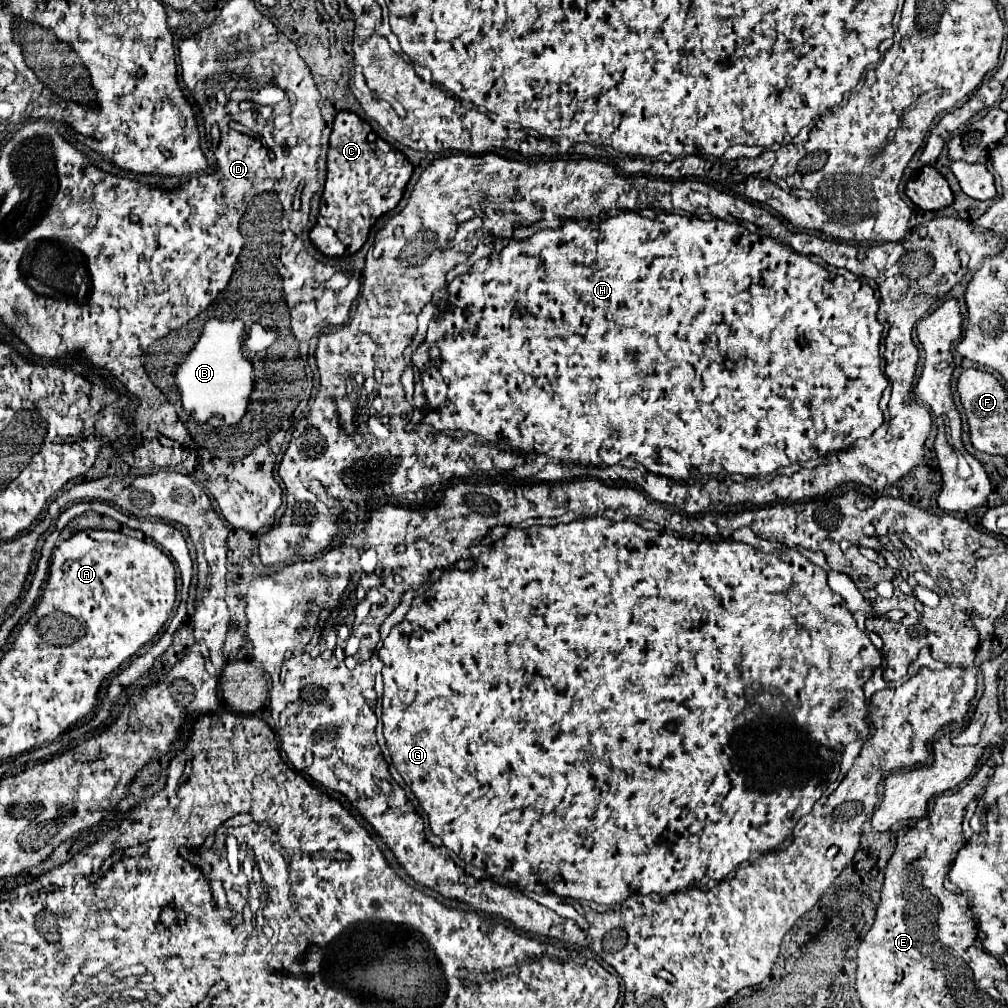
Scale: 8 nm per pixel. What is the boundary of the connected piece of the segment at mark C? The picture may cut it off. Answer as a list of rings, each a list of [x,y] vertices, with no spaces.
[[[338,111],[330,135],[326,161],[328,175],[322,191],[318,223],[310,231],[312,243],[324,255],[344,257],[356,253],[366,243],[372,225],[400,203],[404,187],[412,177],[412,163],[400,151],[392,155],[392,147],[370,135],[372,127],[364,119],[350,111]]]

